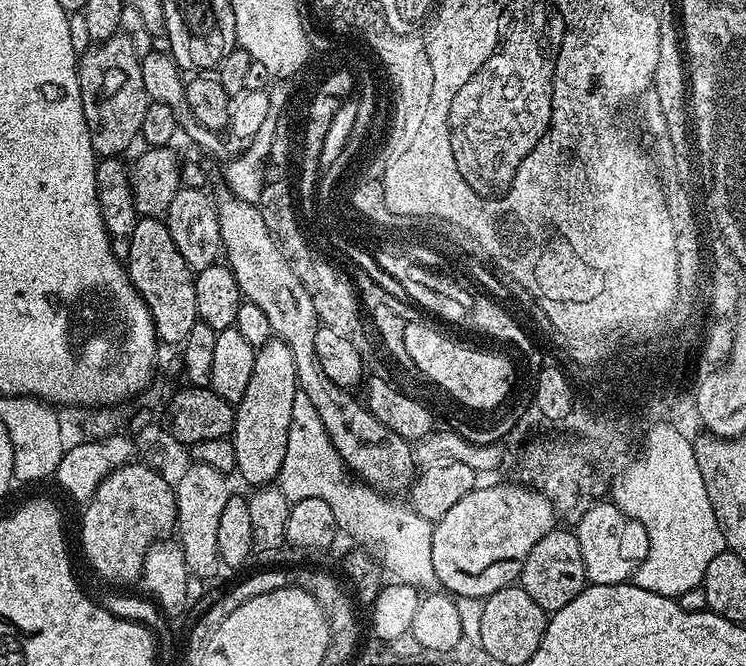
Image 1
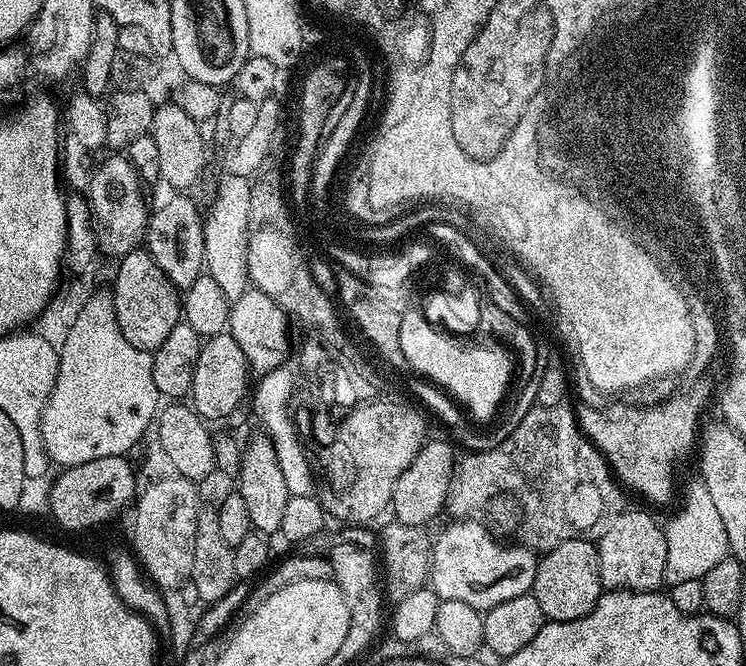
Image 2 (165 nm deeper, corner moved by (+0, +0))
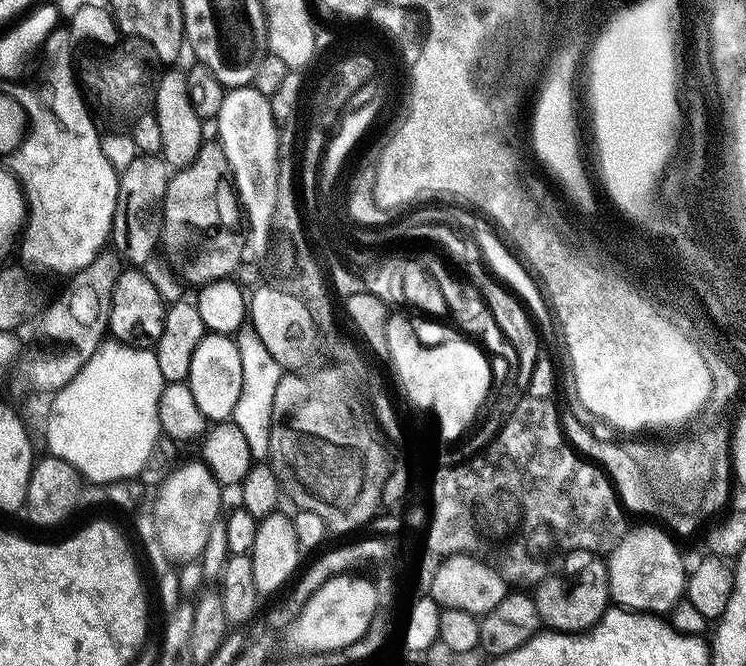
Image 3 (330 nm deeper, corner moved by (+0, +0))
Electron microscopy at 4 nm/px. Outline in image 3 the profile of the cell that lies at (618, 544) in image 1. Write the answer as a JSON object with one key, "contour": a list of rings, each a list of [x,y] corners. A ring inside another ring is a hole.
{"contour":[[[652,524],[629,527],[615,548],[607,553],[608,595],[619,607],[633,612],[668,614],[685,595],[686,564],[684,568],[684,556],[675,544],[677,541],[663,527]]]}

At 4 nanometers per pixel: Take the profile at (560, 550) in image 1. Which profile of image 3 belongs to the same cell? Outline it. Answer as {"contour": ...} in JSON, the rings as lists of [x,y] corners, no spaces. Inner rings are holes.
{"contour":[[[592,558],[573,580],[563,580],[559,574],[547,576],[534,588],[540,623],[554,632],[586,632],[604,617],[610,607],[608,595],[608,565],[603,559]]]}

